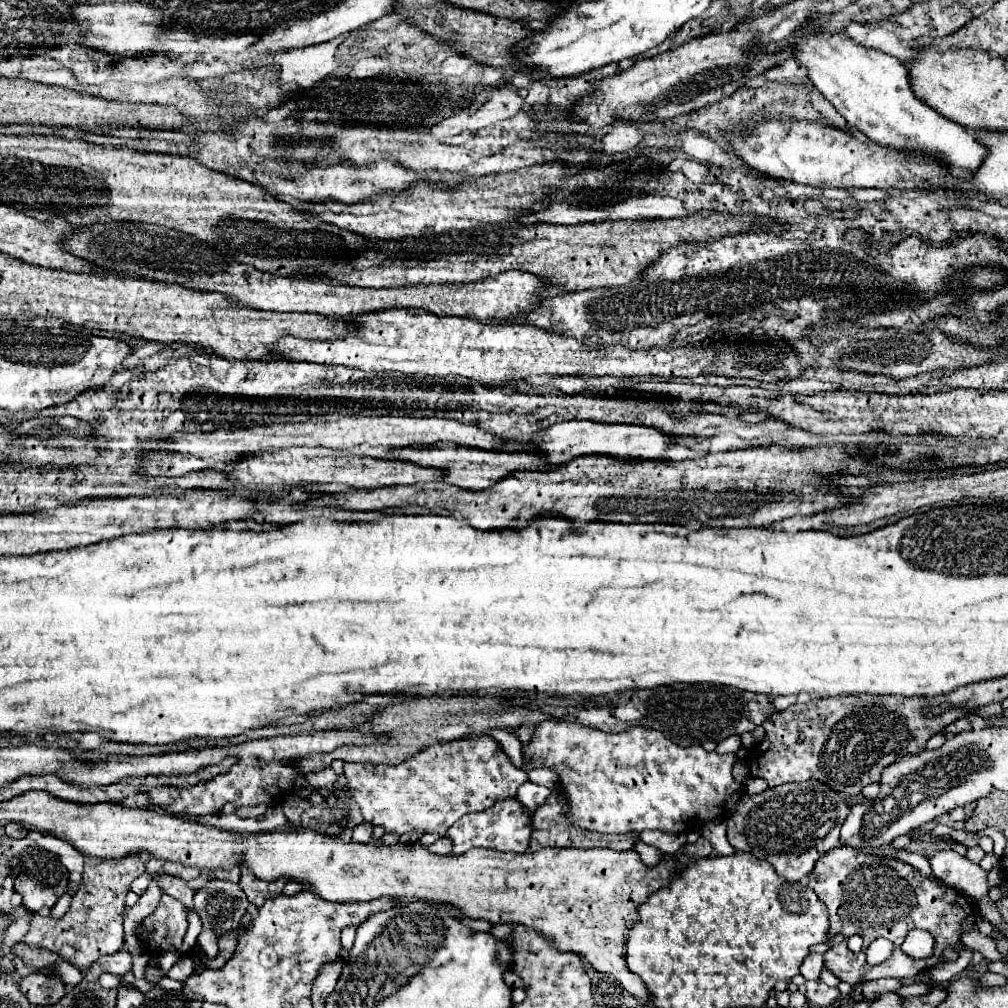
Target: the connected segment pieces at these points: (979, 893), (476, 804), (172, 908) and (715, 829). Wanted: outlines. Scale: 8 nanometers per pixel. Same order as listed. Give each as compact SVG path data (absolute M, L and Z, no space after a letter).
M941 850L931 858L933 874L947 884L949 888L969 896L983 898L987 894L987 872L979 864L973 864L967 856L957 854L955 850Z
M467 736L451 744L429 746L427 750L415 754L401 764L355 764L345 762L345 780L349 794L359 804L363 820L369 824L383 826L385 832L407 834L407 832L431 832L435 836L445 836L447 830L465 814L487 810L501 798L513 798L517 786L529 780L527 772L515 768L507 754L491 736Z
M163 894L155 912L141 920L141 924L135 930L135 936L139 938L145 950L163 954L171 946L181 948L185 932L187 932L185 906L179 900Z
M725 818L715 820L715 822L707 822L707 826L703 826L701 834L711 842L711 846L713 846L717 856L731 856L731 854L735 854L735 850L731 848L731 844L725 838Z

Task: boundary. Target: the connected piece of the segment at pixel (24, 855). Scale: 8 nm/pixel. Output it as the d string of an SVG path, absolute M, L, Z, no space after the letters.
M27 848L19 856L15 856L11 860L11 874L15 874L15 890L23 896L23 906L31 912L39 912L43 906L53 906L67 892L67 868L61 864L57 854L39 848Z

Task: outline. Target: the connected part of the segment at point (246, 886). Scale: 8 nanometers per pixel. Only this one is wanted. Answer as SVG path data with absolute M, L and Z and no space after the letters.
M241 872L239 886L247 894L249 902L253 902L257 908L261 908L265 900L275 898L283 892L285 882L261 882L257 878L251 878L251 872Z

